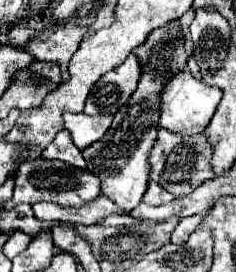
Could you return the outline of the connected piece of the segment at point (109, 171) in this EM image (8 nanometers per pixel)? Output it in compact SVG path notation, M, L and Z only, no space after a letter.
M171 20L165 26L155 28L147 40L135 50L139 62L141 62L141 78L137 90L131 94L129 102L119 108L119 112L113 118L111 128L107 134L91 144L87 150L83 150L83 158L87 160L87 170L97 174L101 178L103 194L113 198L123 210L133 210L149 184L149 174L151 174L151 162L149 154L153 150L155 138L157 138L157 124L159 124L159 98L165 88L165 84L179 74L189 60L187 46L169 46L173 40L179 40L185 44L183 38L183 24L179 20Z

